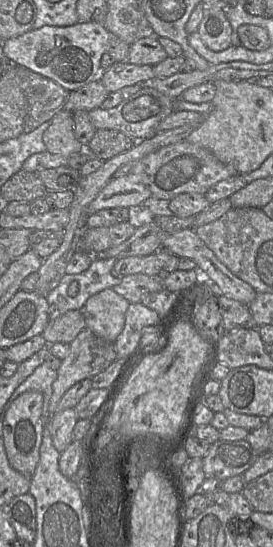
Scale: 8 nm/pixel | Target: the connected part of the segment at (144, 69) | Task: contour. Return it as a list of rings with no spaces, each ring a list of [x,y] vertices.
[[[115,62],[101,77],[108,92],[155,78],[153,66]]]

